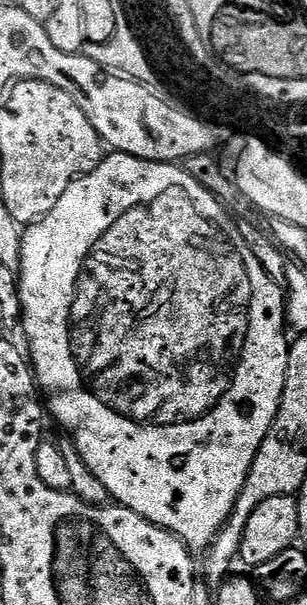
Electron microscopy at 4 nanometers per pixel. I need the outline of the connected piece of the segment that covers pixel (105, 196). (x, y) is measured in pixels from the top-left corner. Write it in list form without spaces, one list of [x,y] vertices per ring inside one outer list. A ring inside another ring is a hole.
[[[109,153],[93,171],[74,179],[61,194],[57,204],[41,219],[28,224],[21,236],[21,265],[17,289],[19,327],[20,330],[25,330],[25,339],[29,342],[27,358],[33,369],[33,378],[47,407],[49,403],[49,411],[53,414],[54,421],[65,430],[63,432],[72,440],[79,457],[91,473],[101,480],[114,504],[131,509],[131,513],[139,513],[139,517],[171,532],[193,553],[208,551],[214,537],[221,532],[221,526],[233,511],[233,503],[247,481],[247,473],[255,461],[255,453],[259,453],[259,445],[263,445],[263,437],[267,437],[277,416],[289,360],[291,339],[290,336],[285,336],[287,292],[282,284],[276,283],[265,273],[265,269],[251,252],[238,246],[235,227],[233,223],[231,225],[230,220],[232,221],[232,218],[225,204],[206,187],[199,185],[195,177],[186,173],[184,166],[177,163],[152,163],[134,155]],[[173,191],[177,191],[177,195],[185,195],[186,202],[189,202],[193,211],[199,213],[203,222],[208,223],[217,235],[221,235],[221,239],[225,239],[225,247],[229,247],[229,251],[233,251],[233,255],[241,259],[241,271],[245,271],[245,283],[249,283],[249,295],[245,295],[247,331],[241,331],[242,342],[237,343],[237,351],[233,351],[233,359],[237,365],[229,363],[234,372],[229,380],[227,393],[210,409],[207,417],[190,423],[158,427],[155,423],[137,423],[115,413],[89,390],[72,355],[70,307],[74,295],[77,294],[81,267],[99,237],[103,237],[103,233],[107,233],[107,229],[111,229],[111,225],[115,225],[115,221],[119,221],[123,215],[131,215],[131,211],[141,211],[141,207],[153,207],[153,203],[157,203],[161,195],[173,195]]]

